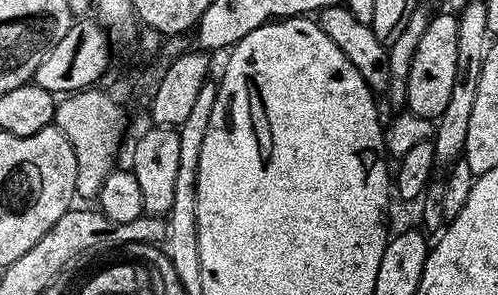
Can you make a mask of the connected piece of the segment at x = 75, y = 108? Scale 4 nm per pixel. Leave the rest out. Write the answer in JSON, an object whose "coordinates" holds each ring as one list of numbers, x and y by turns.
{"coordinates":[[84,89,58,100,54,126,65,133,77,157,75,194,81,200,94,200,105,177,116,166,120,146,125,136,125,119,119,107,100,89]]}

